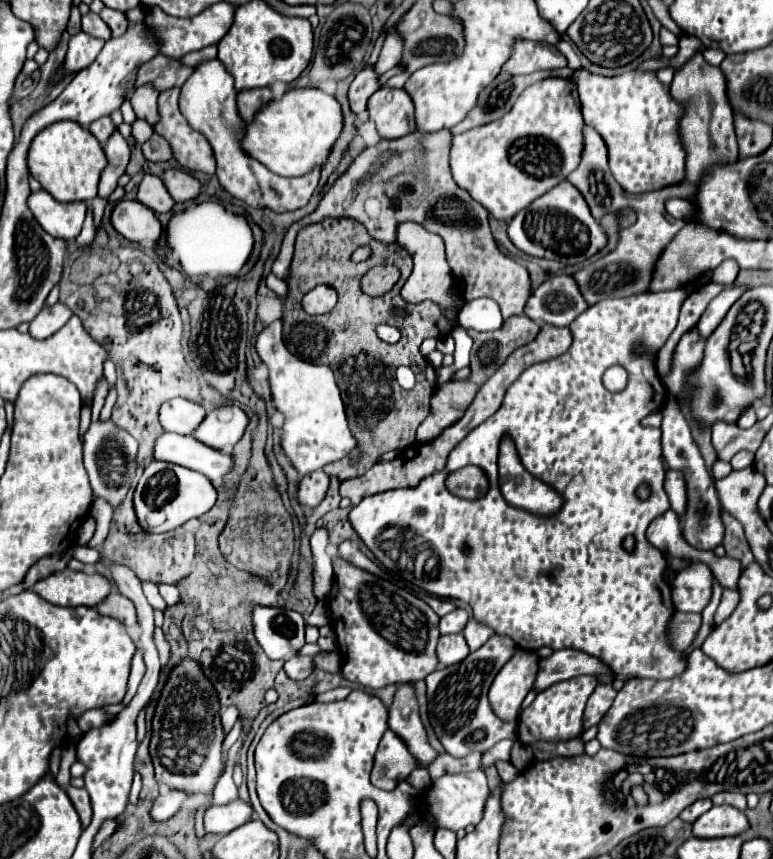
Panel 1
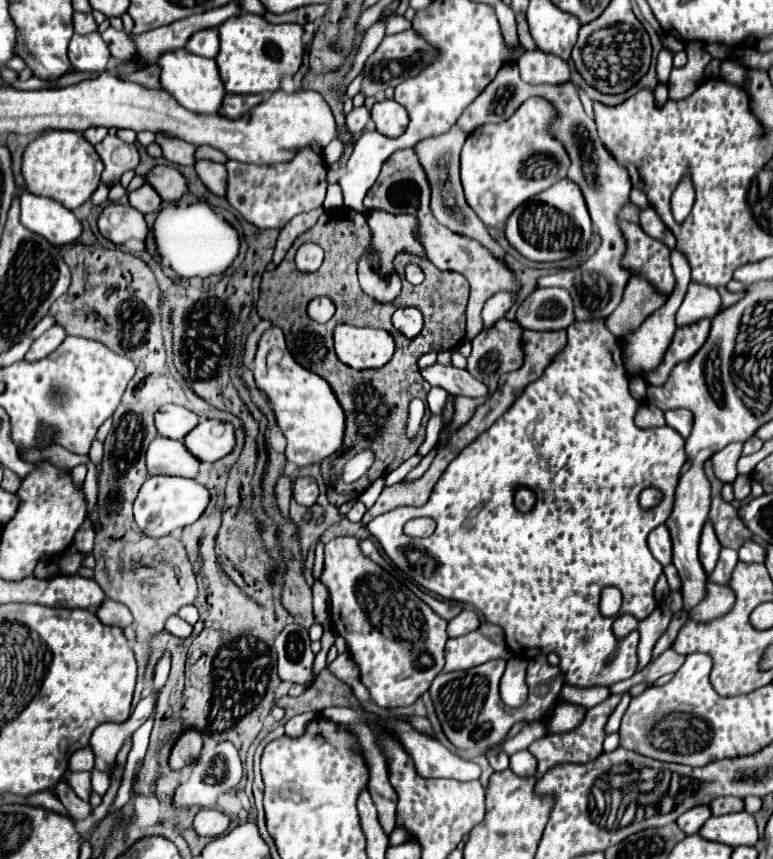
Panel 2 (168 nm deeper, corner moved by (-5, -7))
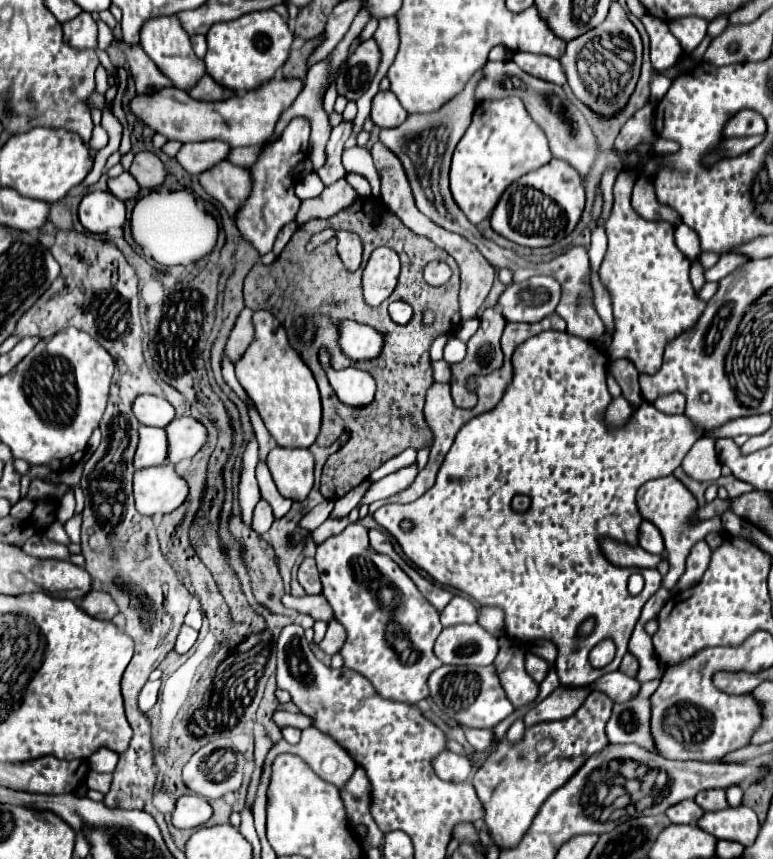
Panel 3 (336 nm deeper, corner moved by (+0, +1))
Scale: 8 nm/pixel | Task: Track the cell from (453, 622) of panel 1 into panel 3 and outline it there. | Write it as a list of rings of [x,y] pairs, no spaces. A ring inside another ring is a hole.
[[[455,596],[449,606],[445,606],[445,610],[441,612],[441,624],[447,626],[457,626],[457,624],[475,624],[479,618],[477,608],[473,606],[473,602],[465,596]]]

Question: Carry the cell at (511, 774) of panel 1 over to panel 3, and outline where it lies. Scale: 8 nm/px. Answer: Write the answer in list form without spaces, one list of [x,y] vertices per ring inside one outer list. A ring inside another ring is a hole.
[[[465,728],[467,742],[477,750],[477,752],[491,752],[499,742],[495,742],[493,730],[467,730]]]

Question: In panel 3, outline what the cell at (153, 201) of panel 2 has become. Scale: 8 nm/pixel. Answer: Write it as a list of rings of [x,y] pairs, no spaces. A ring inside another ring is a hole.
[[[123,172],[121,176],[117,178],[109,178],[109,190],[119,198],[119,200],[133,200],[139,196],[139,184],[137,180],[129,174],[129,172]]]

